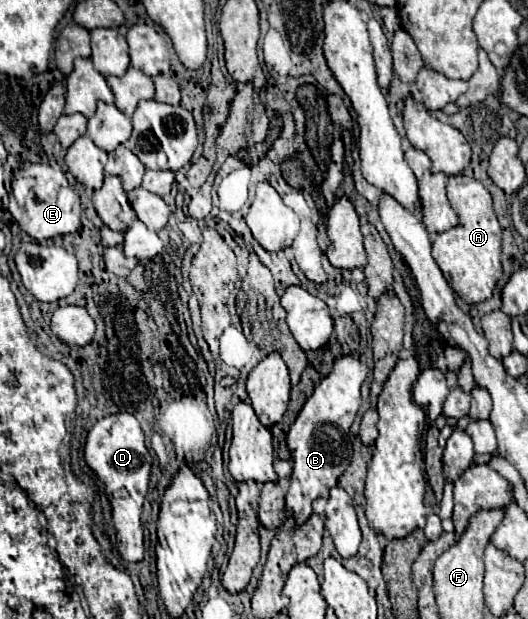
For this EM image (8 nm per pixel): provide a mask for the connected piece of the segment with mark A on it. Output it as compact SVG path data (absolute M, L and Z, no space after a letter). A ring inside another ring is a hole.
M451 176L447 182L447 198L451 208L457 212L459 226L437 234L433 242L433 258L457 296L467 304L479 304L491 298L497 280L503 276L501 226L491 206L491 194L479 180Z

